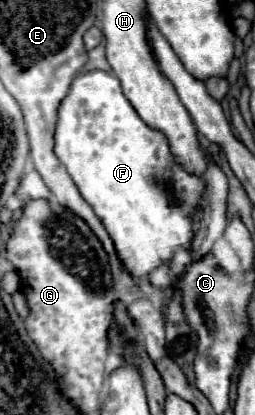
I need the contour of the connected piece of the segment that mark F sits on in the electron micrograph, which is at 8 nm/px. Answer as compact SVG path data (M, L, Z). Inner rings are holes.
M88 71L72 81L68 95L60 103L54 139L56 157L70 173L84 201L104 223L104 229L114 241L116 255L120 263L124 263L124 271L128 271L140 287L148 285L150 273L170 263L178 251L190 251L196 215L204 195L204 179L184 171L184 167L176 163L166 135L162 131L154 131L138 117L136 109L124 97L116 75L108 71Z

